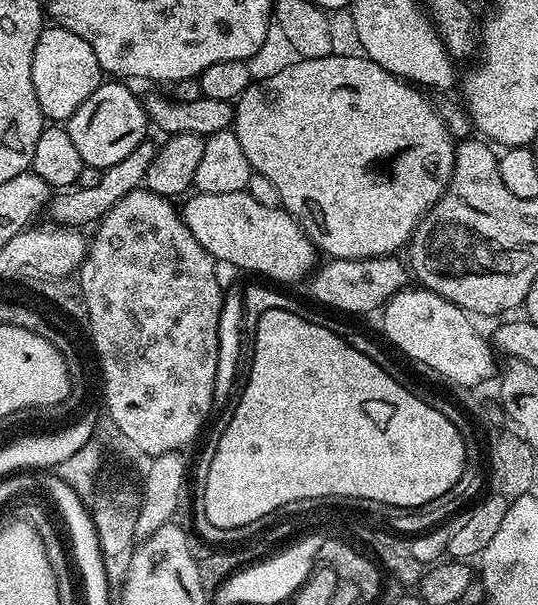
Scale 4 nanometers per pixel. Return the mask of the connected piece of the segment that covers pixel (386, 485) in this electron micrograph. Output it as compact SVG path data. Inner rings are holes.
M265 312L263 316L256 322L256 328L253 333L253 349L251 350L251 359L249 361L249 367L251 371L247 374L247 387L239 394L239 403L235 406L235 411L231 414L231 419L227 422L227 427L223 430L223 435L219 438L219 443L215 446L215 451L211 454L211 463L208 464L207 470L205 470L205 476L207 477L207 507L211 513L211 518L209 523L213 524L219 522L220 524L233 524L235 522L243 522L244 524L249 524L249 519L253 516L259 514L264 514L270 507L279 506L279 502L286 502L289 498L299 498L303 495L313 494L326 494L326 493L340 493L340 494L367 494L365 500L377 500L381 504L389 504L390 506L397 506L400 508L412 508L416 506L423 506L429 504L430 501L437 500L443 493L449 492L455 484L457 484L458 478L463 472L463 467L467 462L466 458L466 446L463 443L463 437L459 434L458 428L454 427L452 423L449 422L441 414L437 408L431 406L424 401L422 397L418 394L415 395L413 391L406 390L397 379L394 378L394 373L391 370L386 370L385 368L377 365L373 360L367 355L362 355L357 348L350 346L348 339L341 335L337 335L331 330L330 325L322 324L319 320L311 321L309 319L303 319L301 316L295 315L293 312Z

